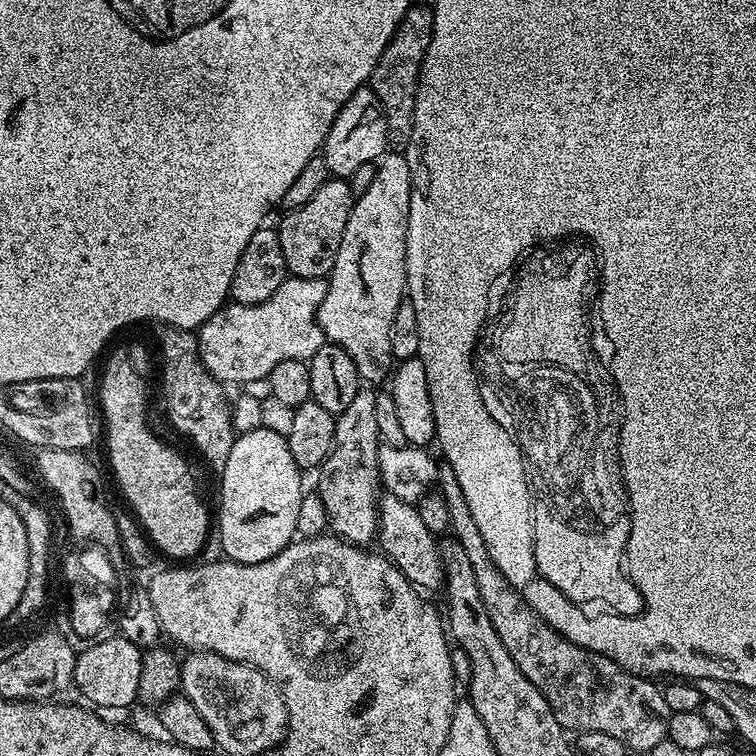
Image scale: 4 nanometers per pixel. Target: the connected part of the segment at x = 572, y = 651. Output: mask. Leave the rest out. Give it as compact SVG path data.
M446 462L437 463L436 481L439 495L443 496L446 502L446 510L450 510L451 535L459 540L462 550L466 550L466 558L470 558L470 567L474 569L474 578L478 582L478 594L482 594L482 606L486 606L490 622L494 622L494 630L498 638L502 638L502 646L506 646L510 658L514 658L514 666L518 666L518 670L522 670L522 674L526 674L526 678L530 678L530 682L538 686L542 698L550 702L550 710L554 710L554 718L558 718L560 725L572 734L582 732L611 734L612 737L618 738L618 742L624 744L625 749L632 751L633 748L634 751L644 754L651 753L652 748L658 746L658 742L668 739L670 713L661 685L651 679L636 676L633 672L618 666L618 662L597 652L586 650L555 632L520 596L520 591L510 586L506 578L502 578L502 574L494 566L486 550L486 542L483 541L478 525L474 522L474 514L470 514L470 506L466 506L462 486L458 486L458 478Z

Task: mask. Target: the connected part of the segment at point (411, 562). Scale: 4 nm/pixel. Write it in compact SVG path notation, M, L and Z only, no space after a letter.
M384 494L379 497L378 511L380 513L379 551L387 556L388 561L394 566L398 566L398 570L402 570L404 577L417 589L425 593L432 592L435 588L439 589L444 582L444 567L440 561L438 536L437 533L426 530L426 522L422 522L419 507Z

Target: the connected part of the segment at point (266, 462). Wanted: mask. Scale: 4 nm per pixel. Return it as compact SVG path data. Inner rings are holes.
M258 428L249 432L242 432L237 435L236 441L230 446L230 458L226 458L226 466L219 469L220 476L220 548L227 559L238 562L239 564L257 564L266 562L270 558L277 556L284 547L293 543L296 536L296 523L298 522L298 510L302 498L306 495L306 488L300 485L300 475L302 469L295 464L294 456L290 452L288 441L282 434L275 433L274 430Z

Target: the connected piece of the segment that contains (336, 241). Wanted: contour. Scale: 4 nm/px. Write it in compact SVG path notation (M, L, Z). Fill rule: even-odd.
M330 178L315 192L310 202L302 202L302 206L283 213L284 221L278 224L282 258L286 258L286 266L295 279L322 280L331 272L334 258L338 258L338 246L342 246L342 234L346 234L353 199L347 179Z

